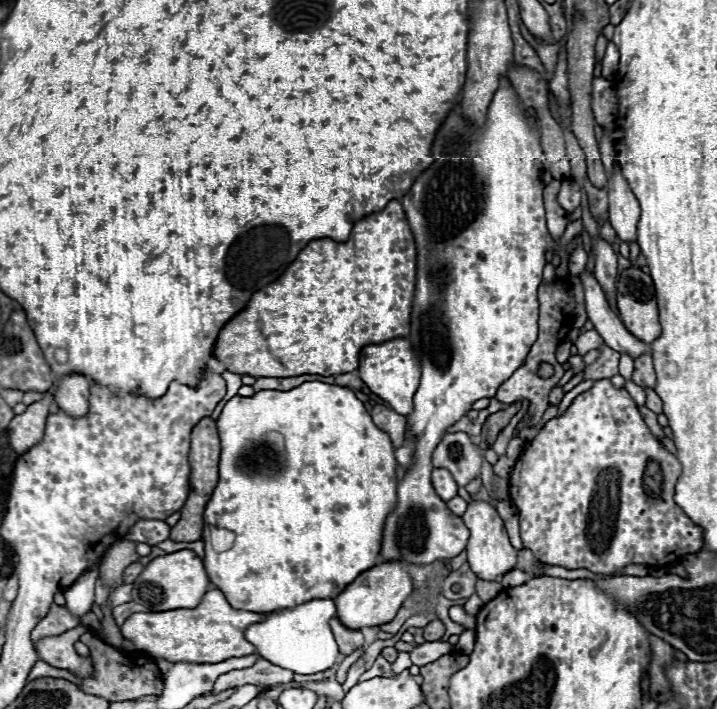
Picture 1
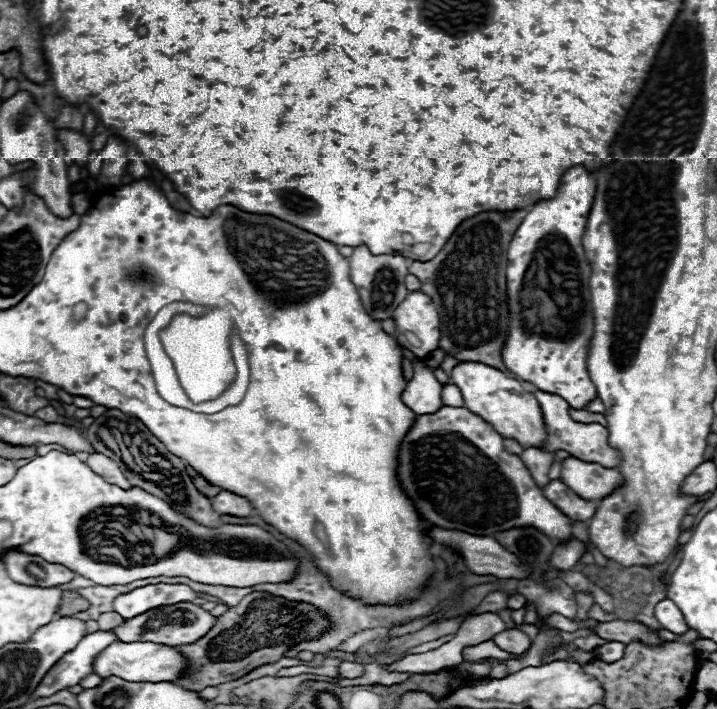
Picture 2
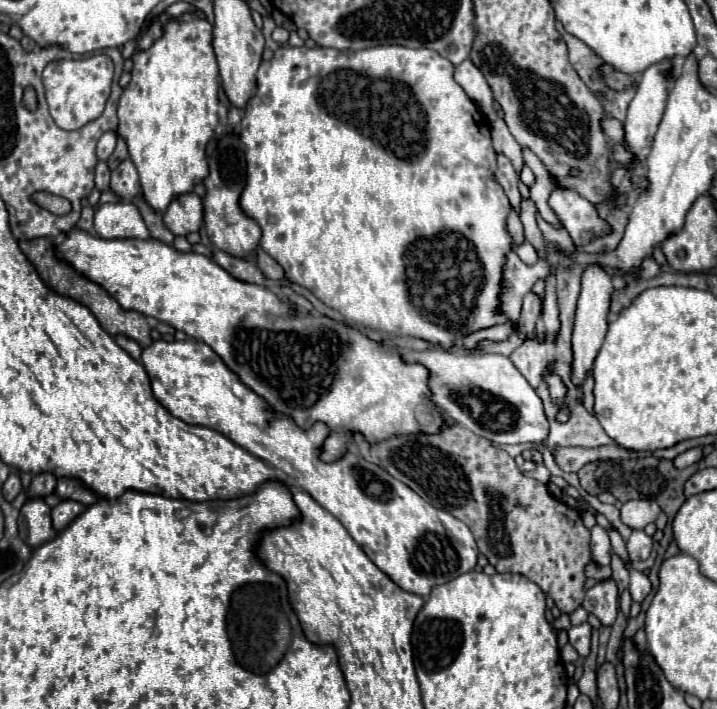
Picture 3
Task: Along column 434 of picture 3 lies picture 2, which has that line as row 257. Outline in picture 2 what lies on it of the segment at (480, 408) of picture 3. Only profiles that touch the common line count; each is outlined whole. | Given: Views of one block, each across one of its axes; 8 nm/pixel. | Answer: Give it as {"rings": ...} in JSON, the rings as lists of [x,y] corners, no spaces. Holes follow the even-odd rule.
{"rings":[[[356,246],[354,248],[354,254],[348,258],[348,264],[350,264],[350,278],[352,278],[352,284],[356,286],[358,294],[360,294],[360,300],[366,308],[366,312],[376,318],[376,320],[386,320],[386,318],[392,318],[394,310],[398,308],[398,304],[408,296],[408,288],[404,284],[404,278],[410,274],[408,272],[408,260],[400,254],[380,254],[380,256],[374,256],[368,246]]]}

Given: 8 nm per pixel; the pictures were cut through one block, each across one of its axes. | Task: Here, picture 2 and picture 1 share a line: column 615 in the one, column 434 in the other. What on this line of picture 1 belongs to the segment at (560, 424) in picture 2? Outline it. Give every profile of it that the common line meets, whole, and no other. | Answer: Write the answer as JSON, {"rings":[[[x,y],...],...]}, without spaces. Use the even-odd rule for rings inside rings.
{"rings":[[[446,432],[432,452],[432,466],[452,472],[458,486],[466,486],[480,474],[482,454],[470,442],[466,432]]]}

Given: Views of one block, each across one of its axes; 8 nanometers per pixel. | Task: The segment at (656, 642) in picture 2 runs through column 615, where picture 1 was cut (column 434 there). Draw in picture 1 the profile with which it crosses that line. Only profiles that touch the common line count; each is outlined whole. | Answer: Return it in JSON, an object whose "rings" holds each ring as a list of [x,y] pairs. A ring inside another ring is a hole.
{"rings":[[[434,620],[434,622],[424,626],[424,638],[426,638],[426,642],[436,642],[442,636],[444,636],[444,624],[440,620]]]}

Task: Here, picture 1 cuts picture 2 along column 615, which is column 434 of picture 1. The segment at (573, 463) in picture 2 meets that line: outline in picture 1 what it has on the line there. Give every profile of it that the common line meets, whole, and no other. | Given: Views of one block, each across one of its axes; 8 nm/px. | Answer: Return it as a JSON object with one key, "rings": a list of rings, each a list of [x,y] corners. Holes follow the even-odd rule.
{"rings":[[[434,468],[432,470],[432,486],[436,490],[436,494],[446,502],[448,498],[454,498],[458,494],[458,486],[452,478],[452,474],[444,468]]]}

